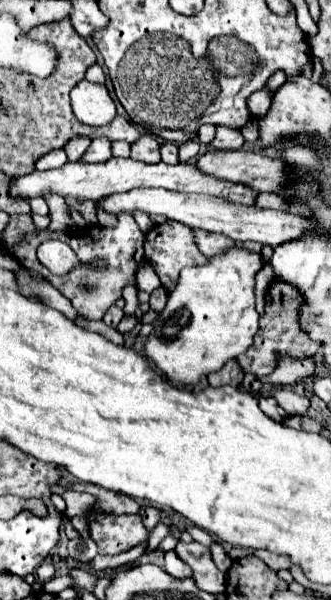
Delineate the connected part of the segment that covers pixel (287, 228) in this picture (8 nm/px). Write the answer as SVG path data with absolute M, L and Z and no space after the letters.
M133 189L127 193L103 197L101 201L97 201L97 205L101 205L109 213L119 213L119 211L133 213L135 209L141 209L145 213L159 213L167 219L179 221L189 227L223 233L223 235L231 237L235 243L257 241L257 243L269 245L269 247L277 247L279 243L289 243L291 239L301 239L303 235L311 233L311 229L313 229L307 219L291 215L291 213L249 207L249 205L239 205L239 203L227 203L225 199L215 199L211 195L195 195L195 193L185 195L185 193L167 191L167 189Z

